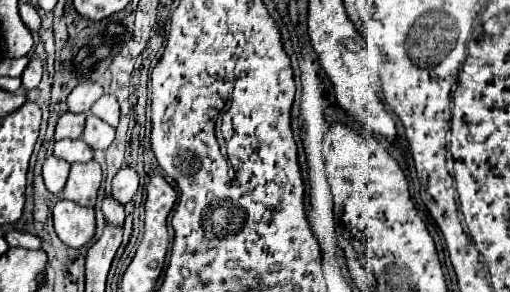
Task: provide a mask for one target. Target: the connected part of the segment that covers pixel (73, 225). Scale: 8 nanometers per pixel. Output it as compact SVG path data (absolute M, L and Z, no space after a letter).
M60 200L54 206L54 228L58 238L70 246L80 248L88 244L96 230L96 212L94 208L84 208L68 200Z

